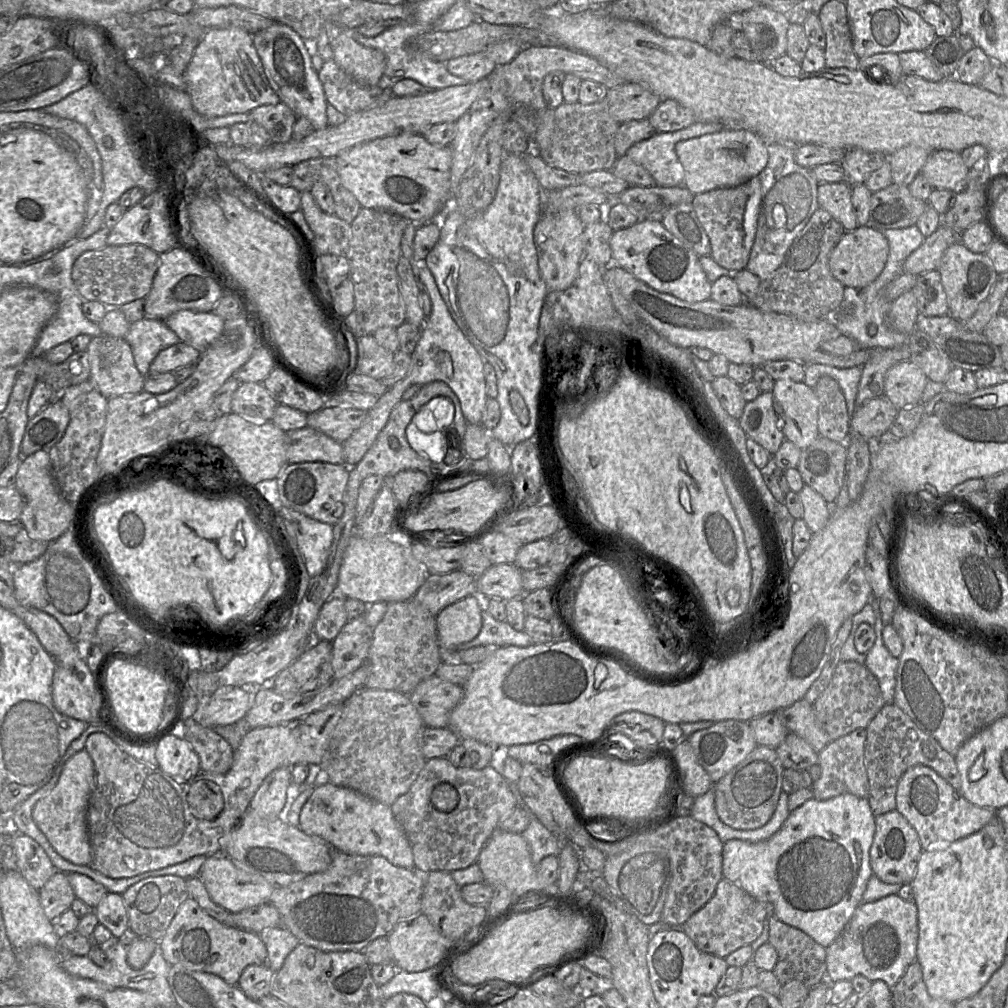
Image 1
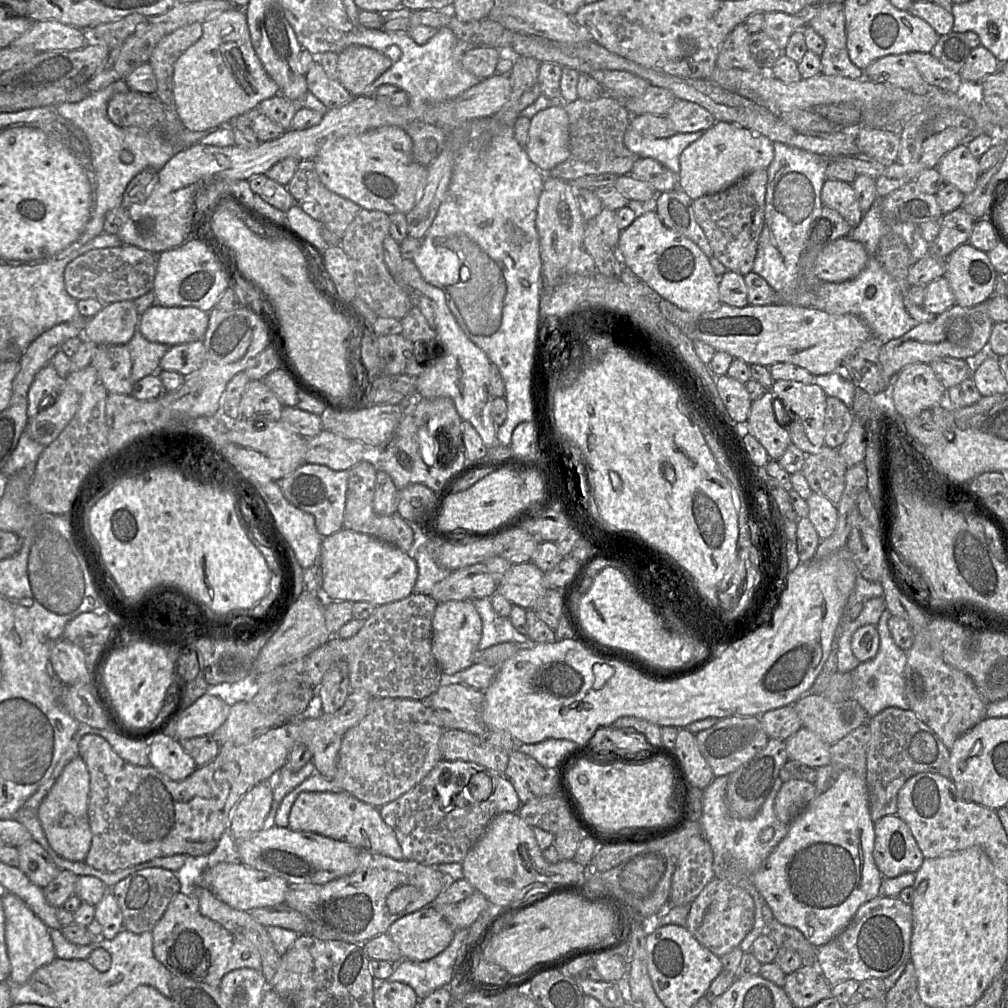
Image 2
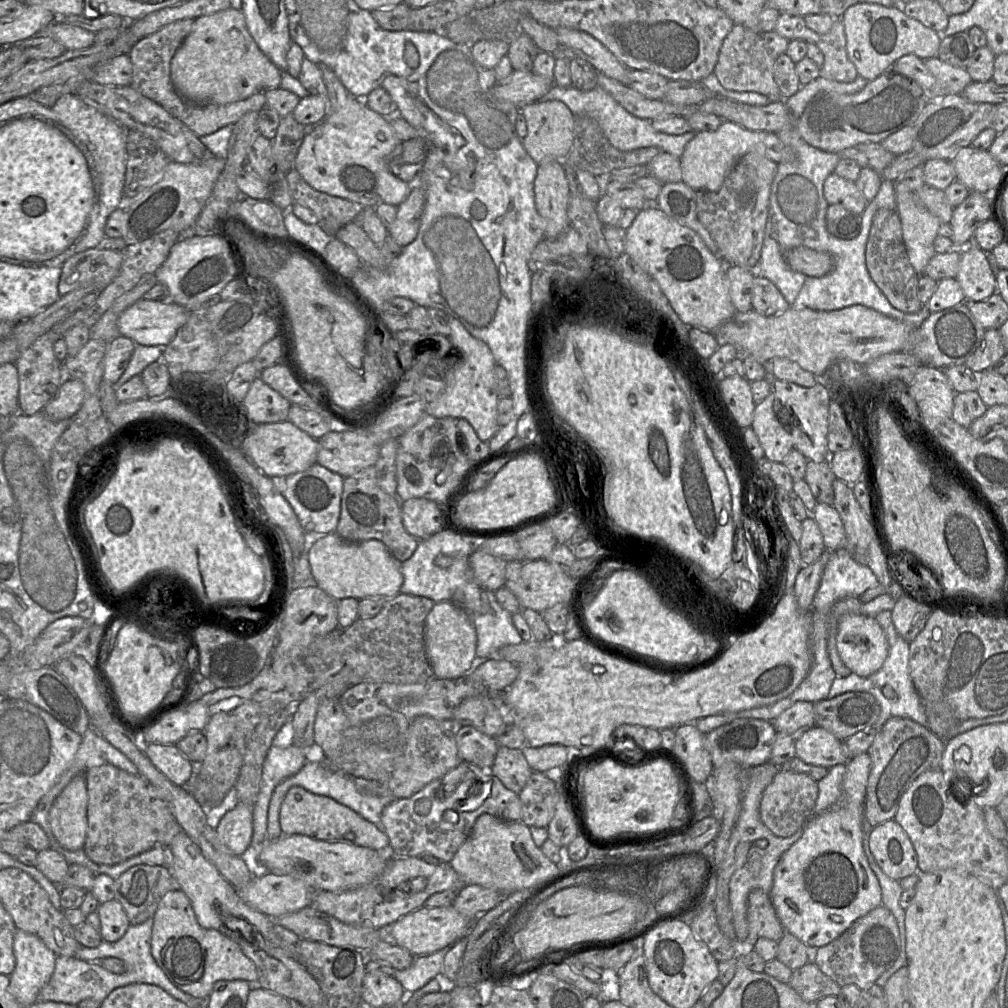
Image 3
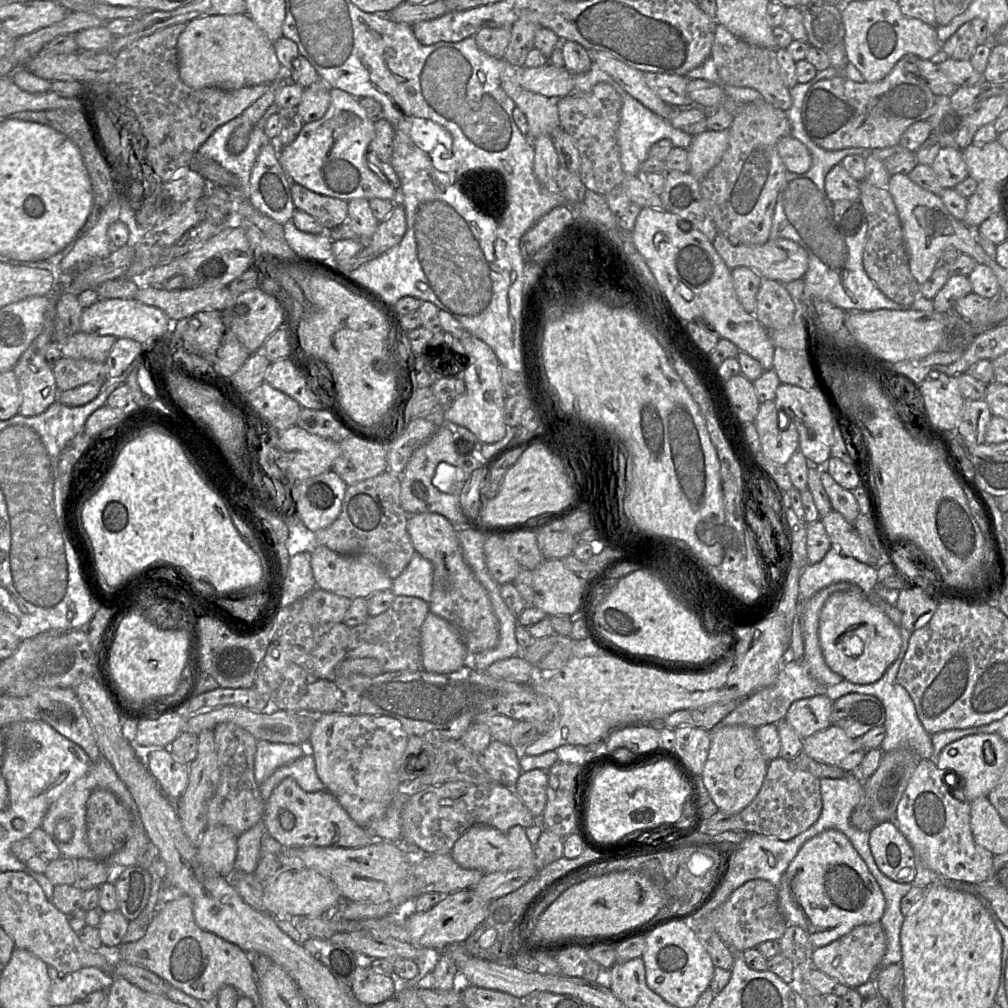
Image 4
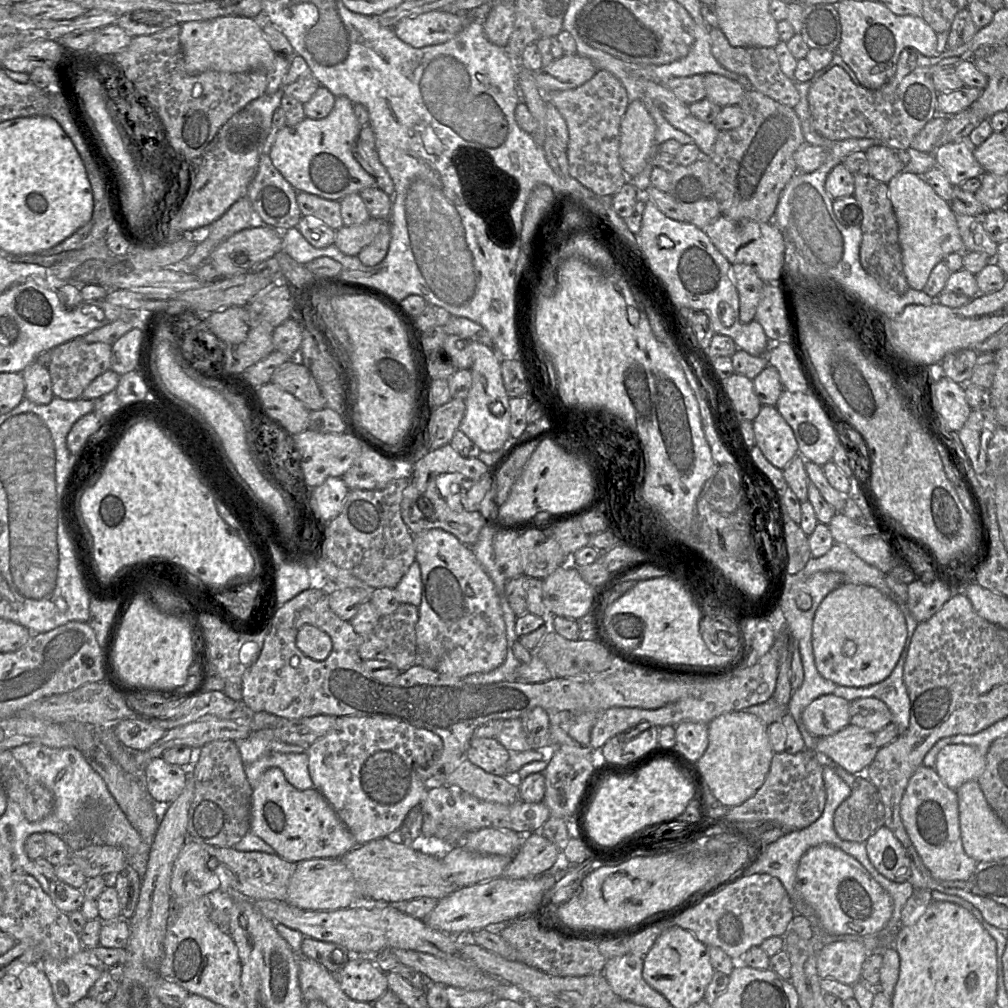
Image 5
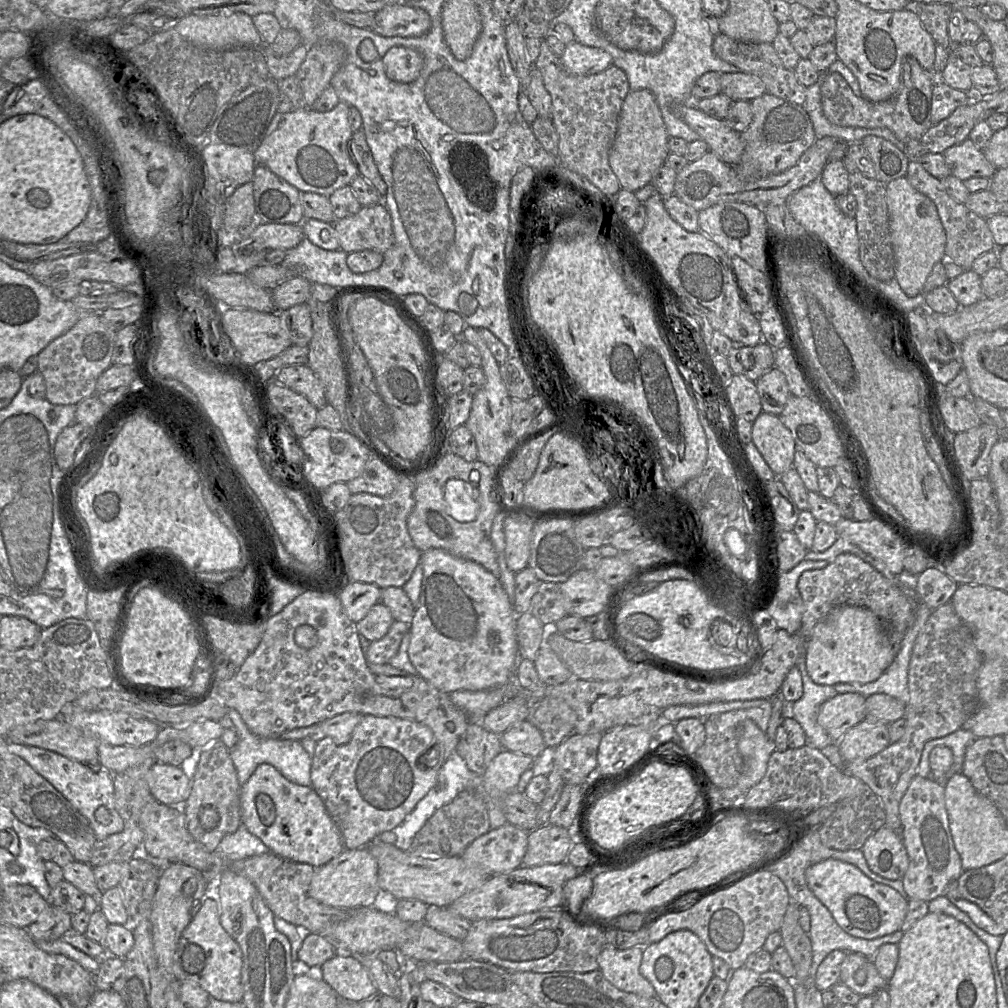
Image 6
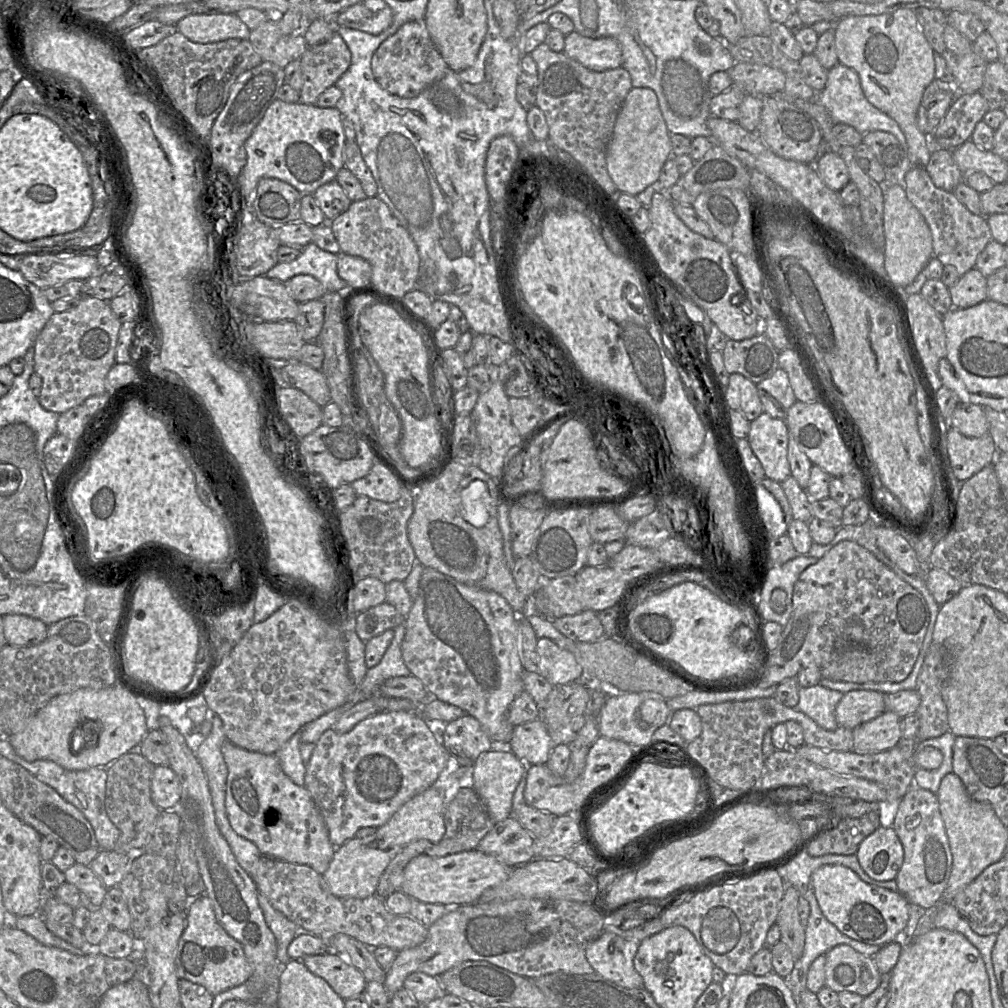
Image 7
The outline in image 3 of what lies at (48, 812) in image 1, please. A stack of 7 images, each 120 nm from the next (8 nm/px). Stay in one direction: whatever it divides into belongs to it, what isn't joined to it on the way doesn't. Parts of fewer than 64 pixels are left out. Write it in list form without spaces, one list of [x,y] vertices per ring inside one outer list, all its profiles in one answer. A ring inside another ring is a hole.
[[[85,774],[75,776],[49,811],[49,823],[57,843],[64,849],[84,849],[87,835],[87,786]]]

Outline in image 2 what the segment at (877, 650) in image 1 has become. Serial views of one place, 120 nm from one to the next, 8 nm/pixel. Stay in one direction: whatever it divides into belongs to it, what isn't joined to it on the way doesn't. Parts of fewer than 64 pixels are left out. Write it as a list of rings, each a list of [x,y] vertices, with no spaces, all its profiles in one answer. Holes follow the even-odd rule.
[[[885,609],[875,626],[880,638],[880,646],[876,656],[868,661],[860,662],[850,674],[852,689],[850,699],[856,700],[873,717],[888,707],[897,707],[909,710],[909,704],[905,694],[904,669],[907,662],[907,652],[900,649],[894,642],[889,629],[888,619],[890,612]]]

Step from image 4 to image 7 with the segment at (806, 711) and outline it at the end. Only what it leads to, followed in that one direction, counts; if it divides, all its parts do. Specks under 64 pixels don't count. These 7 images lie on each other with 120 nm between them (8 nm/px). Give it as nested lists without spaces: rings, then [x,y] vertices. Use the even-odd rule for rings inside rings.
[[[852,690],[845,693],[836,706],[839,727],[853,730],[886,711],[884,695],[872,690]]]

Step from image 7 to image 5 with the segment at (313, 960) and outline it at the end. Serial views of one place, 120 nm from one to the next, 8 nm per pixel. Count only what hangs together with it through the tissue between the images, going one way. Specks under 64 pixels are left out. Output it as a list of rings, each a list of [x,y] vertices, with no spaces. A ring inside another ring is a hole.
[[[350,958],[336,978],[344,993],[355,1001],[373,1004],[388,991],[386,973],[367,959]]]

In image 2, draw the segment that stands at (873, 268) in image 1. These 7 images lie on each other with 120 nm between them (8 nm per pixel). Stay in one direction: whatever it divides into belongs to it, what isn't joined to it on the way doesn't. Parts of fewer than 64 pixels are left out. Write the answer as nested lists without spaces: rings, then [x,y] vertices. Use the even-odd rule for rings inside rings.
[[[838,238],[820,252],[815,274],[822,282],[840,283],[855,278],[867,265],[869,256],[862,243]]]

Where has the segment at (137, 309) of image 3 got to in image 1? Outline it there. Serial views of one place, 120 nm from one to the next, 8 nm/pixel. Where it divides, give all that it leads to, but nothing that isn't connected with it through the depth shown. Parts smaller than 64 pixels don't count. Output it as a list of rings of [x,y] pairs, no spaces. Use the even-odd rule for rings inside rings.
[[[181,310],[164,320],[166,326],[184,342],[201,353],[220,336],[224,319],[213,311]]]

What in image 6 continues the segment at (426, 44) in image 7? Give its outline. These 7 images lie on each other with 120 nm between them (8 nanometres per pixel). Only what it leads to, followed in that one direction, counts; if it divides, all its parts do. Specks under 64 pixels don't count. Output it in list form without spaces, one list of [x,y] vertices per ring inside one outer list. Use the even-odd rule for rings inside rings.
[[[403,46],[391,47],[381,60],[387,77],[399,83],[415,81],[424,64],[419,52]]]

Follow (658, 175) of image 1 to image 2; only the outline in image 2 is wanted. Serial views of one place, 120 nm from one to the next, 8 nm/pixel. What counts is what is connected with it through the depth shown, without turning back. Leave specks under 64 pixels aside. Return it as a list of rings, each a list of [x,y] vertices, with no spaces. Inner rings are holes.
[[[628,127],[623,143],[632,153],[639,157],[652,158],[678,175],[681,152],[699,139],[704,132],[700,130],[692,133],[677,133],[667,138],[648,138]]]

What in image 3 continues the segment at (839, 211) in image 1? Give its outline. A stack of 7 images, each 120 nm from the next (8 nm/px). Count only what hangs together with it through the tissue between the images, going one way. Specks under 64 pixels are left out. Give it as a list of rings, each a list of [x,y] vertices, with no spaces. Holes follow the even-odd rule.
[[[834,172],[825,179],[823,194],[829,205],[839,204],[855,214],[862,214],[868,204],[854,182]]]

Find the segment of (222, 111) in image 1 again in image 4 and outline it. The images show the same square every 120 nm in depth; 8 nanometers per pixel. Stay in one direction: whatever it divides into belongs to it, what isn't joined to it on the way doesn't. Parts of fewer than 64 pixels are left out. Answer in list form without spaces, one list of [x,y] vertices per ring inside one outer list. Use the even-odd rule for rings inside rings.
[[[246,13],[189,21],[178,38],[177,61],[181,80],[193,89],[238,90],[245,86],[272,83],[282,75],[273,43]]]

